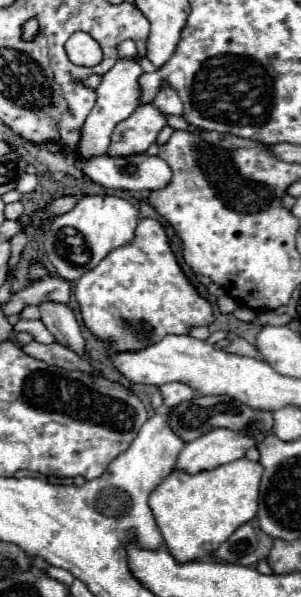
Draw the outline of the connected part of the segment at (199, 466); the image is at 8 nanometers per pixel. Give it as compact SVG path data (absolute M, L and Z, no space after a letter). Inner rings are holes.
M262 413L260 425L264 425L264 433L260 433L256 441L252 441L252 437L240 437L240 433L232 433L230 429L212 429L212 433L186 443L178 455L176 469L194 475L242 459L246 449L256 447L268 433L272 433L272 413Z

